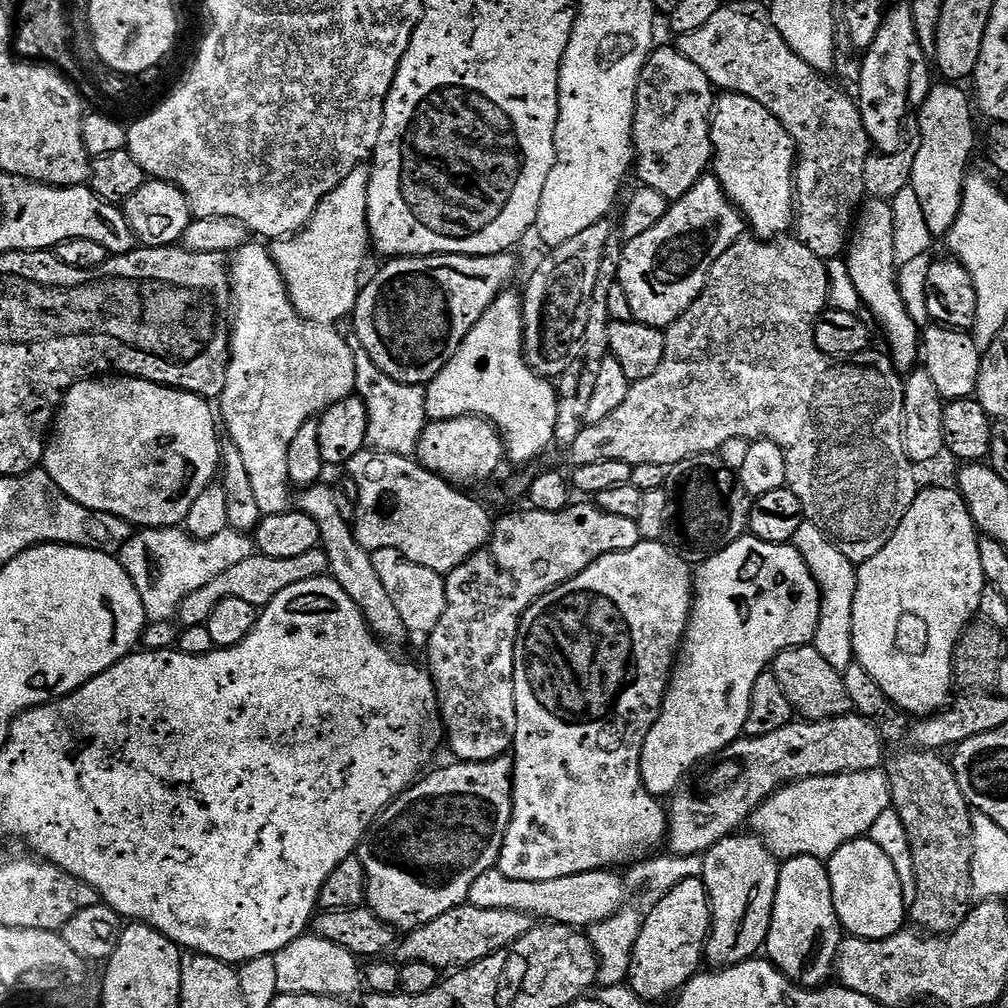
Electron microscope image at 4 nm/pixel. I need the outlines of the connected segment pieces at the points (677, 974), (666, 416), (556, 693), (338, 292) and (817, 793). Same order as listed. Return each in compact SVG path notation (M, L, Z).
M691 876L678 882L678 886L674 886L665 896L661 896L651 908L647 909L644 925L638 934L638 942L634 942L627 983L643 1000L653 1002L659 1002L663 996L670 995L669 997L671 997L673 994L679 993L680 989L701 971L700 960L702 964L706 956L708 933L711 931L712 902L708 899L708 891L703 879Z
M755 234L739 236L734 246L730 246L730 250L726 250L726 254L722 254L722 258L714 262L702 294L673 324L668 325L664 332L666 354L662 366L658 366L658 370L650 374L650 378L635 381L629 387L626 402L622 402L622 406L618 406L614 414L581 430L570 449L571 463L577 465L617 460L633 466L646 462L671 466L691 456L719 453L721 446L730 442L730 438L742 438L749 442L769 440L778 445L786 458L787 487L792 488L794 494L798 494L798 502L802 502L804 507L805 521L825 532L834 542L834 546L838 546L838 550L842 550L842 554L846 554L846 558L850 558L853 564L859 566L874 558L874 554L878 554L878 550L882 550L882 546L890 542L894 530L898 530L898 522L906 518L906 510L910 510L918 491L917 469L906 454L904 445L904 382L901 373L896 370L896 365L892 363L891 356L883 351L880 353L869 350L852 356L849 360L839 360L818 350L814 342L814 330L821 314L829 307L828 268L829 265L820 260L818 254L814 254L814 250L806 247L801 240L780 238L773 242L762 240Z
M641 540L638 546L598 558L586 570L556 588L542 594L526 610L520 620L520 629L514 646L514 702L516 703L516 737L511 751L516 756L512 762L512 817L502 842L496 867L506 879L522 882L538 882L550 878L566 878L570 874L598 872L611 869L612 864L624 864L644 858L648 850L665 841L668 834L668 814L665 805L651 796L642 782L640 759L646 734L660 713L668 678L676 662L684 632L688 629L688 617L692 614L694 599L694 572L685 560L659 540Z
M360 164L347 178L342 178L318 206L308 227L295 236L271 245L272 260L282 274L288 297L302 320L325 326L339 325L339 320L356 311L362 279L360 271L370 253L368 234L368 191L371 167Z
M875 768L874 770L866 770L865 772L843 772L842 774L830 774L829 776L811 776L805 780L795 780L793 784L785 784L782 788L777 788L772 795L767 796L765 800L753 810L750 817L751 831L763 840L764 844L776 855L777 861L783 862L794 858L795 856L813 856L819 860L827 861L828 857L834 854L834 850L838 850L838 846L842 846L851 840L859 840L867 837L869 830L874 826L874 821L882 815L882 810L892 807L892 791L890 790L890 782L888 781L887 771Z

